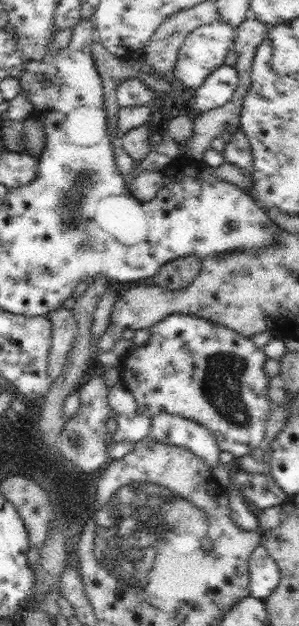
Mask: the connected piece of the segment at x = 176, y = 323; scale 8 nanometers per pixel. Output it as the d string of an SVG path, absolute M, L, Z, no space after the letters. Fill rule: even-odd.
M178 312L169 314L151 326L149 331L149 340L143 346L134 347L118 368L120 382L134 396L137 411L150 419L160 413L168 413L194 420L212 432L221 451L230 452L236 458L261 447L271 410L268 390L271 382L276 380L264 374L266 358L263 349L255 346L252 339L221 324Z

